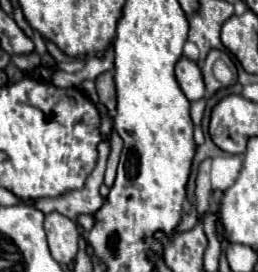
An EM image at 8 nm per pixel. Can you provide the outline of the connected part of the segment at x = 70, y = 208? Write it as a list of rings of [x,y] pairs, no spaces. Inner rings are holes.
[[[101,140],[99,142],[99,162],[97,162],[95,170],[89,174],[89,178],[85,180],[85,186],[81,190],[69,190],[55,198],[39,198],[35,202],[35,206],[43,214],[51,214],[57,210],[59,214],[63,214],[71,220],[77,220],[81,214],[95,214],[95,210],[99,210],[103,206],[99,188],[103,184],[107,156],[109,156],[109,140]]]

